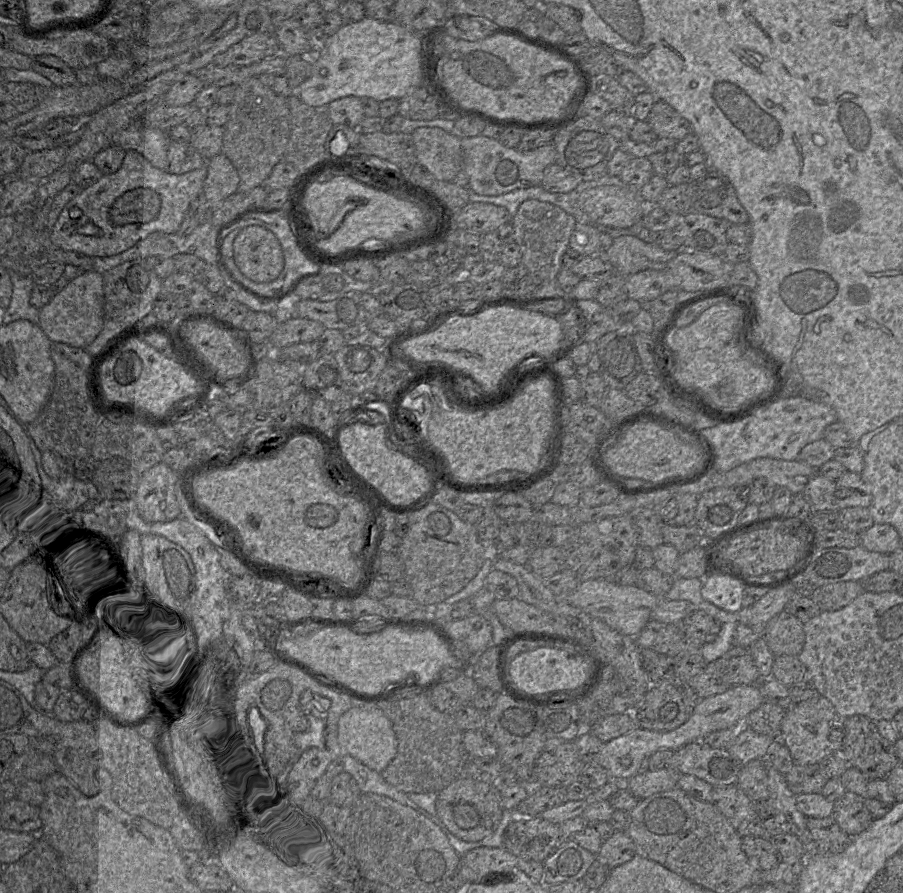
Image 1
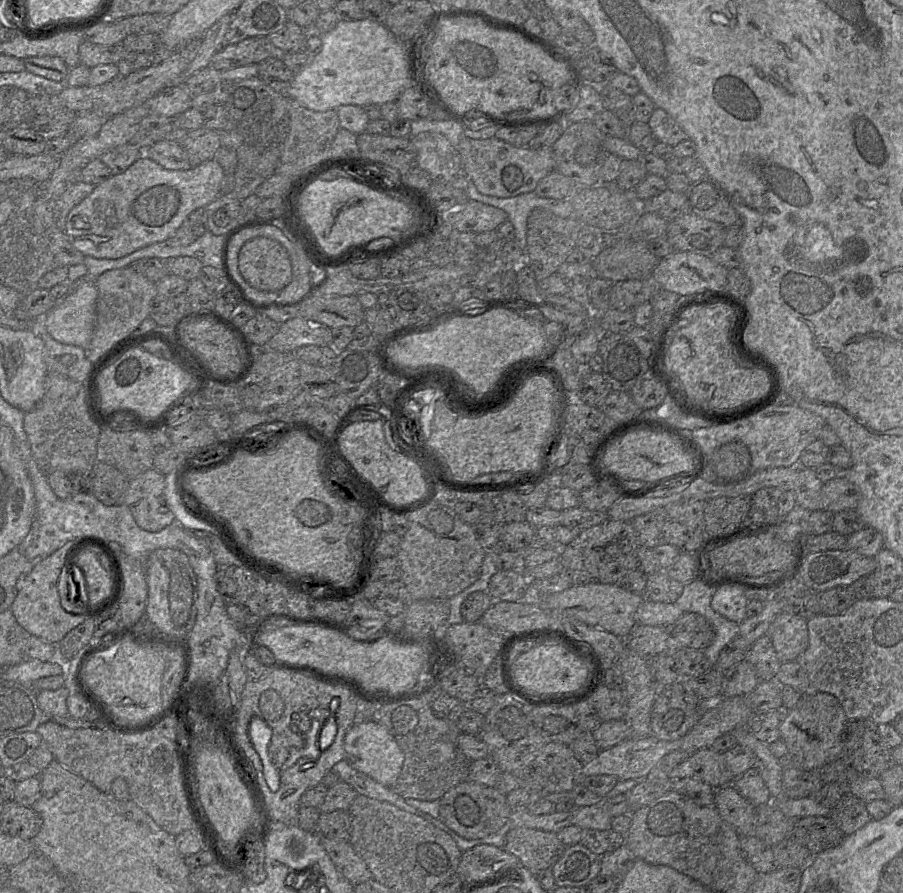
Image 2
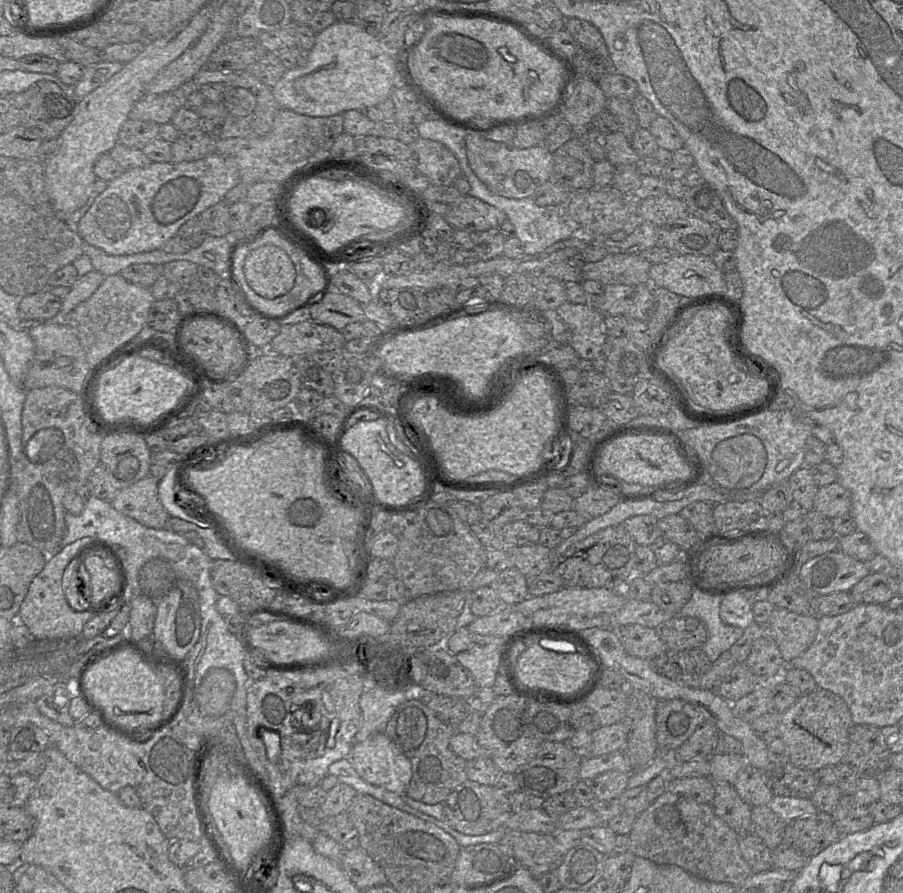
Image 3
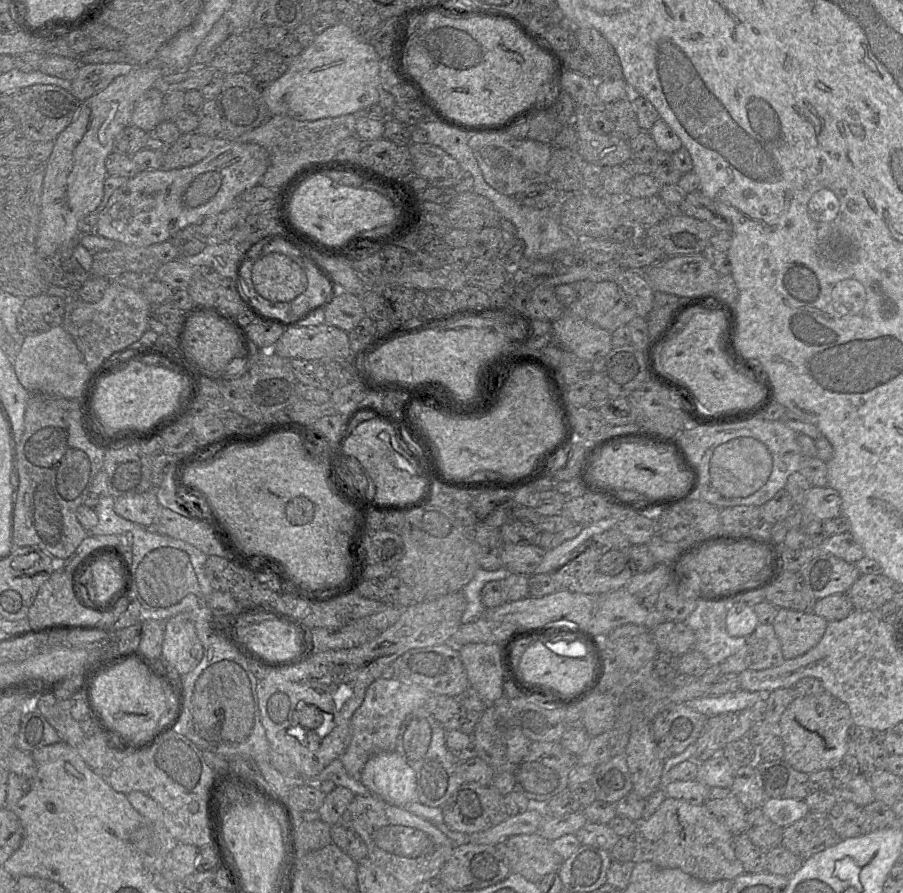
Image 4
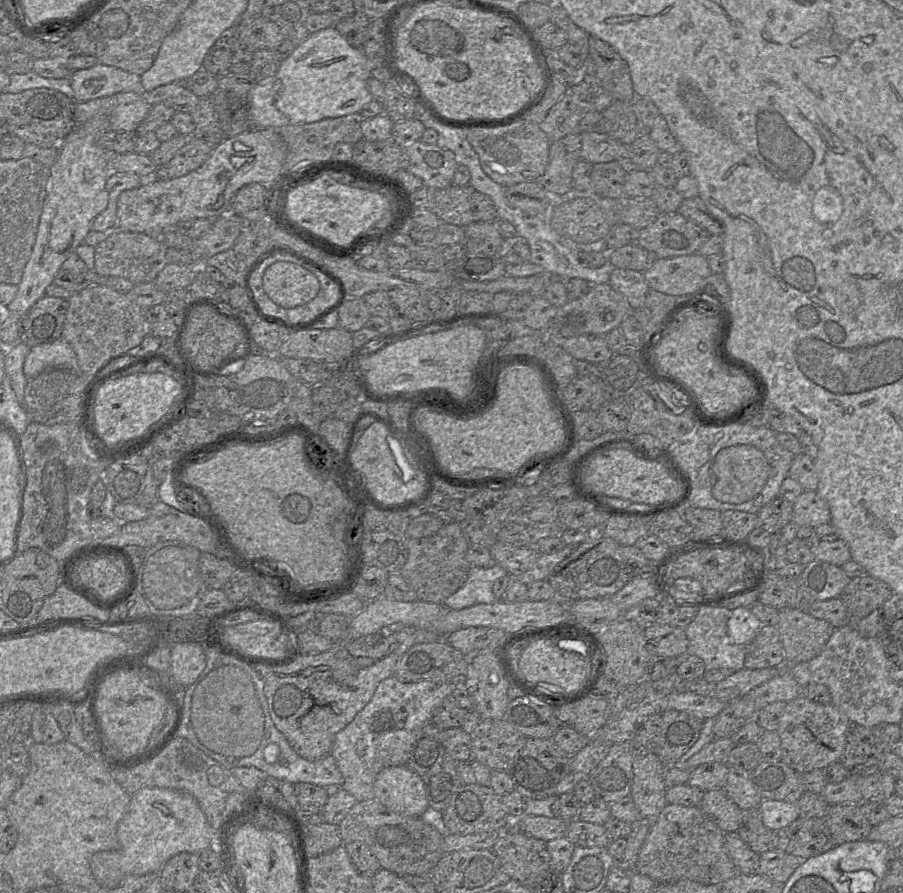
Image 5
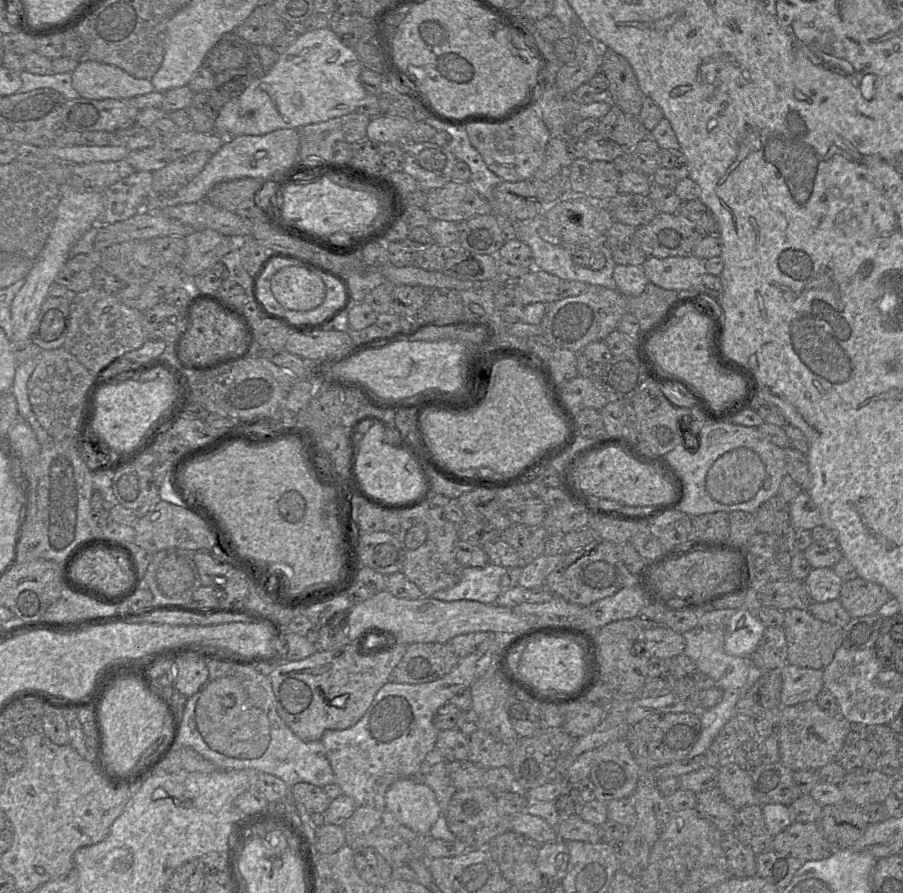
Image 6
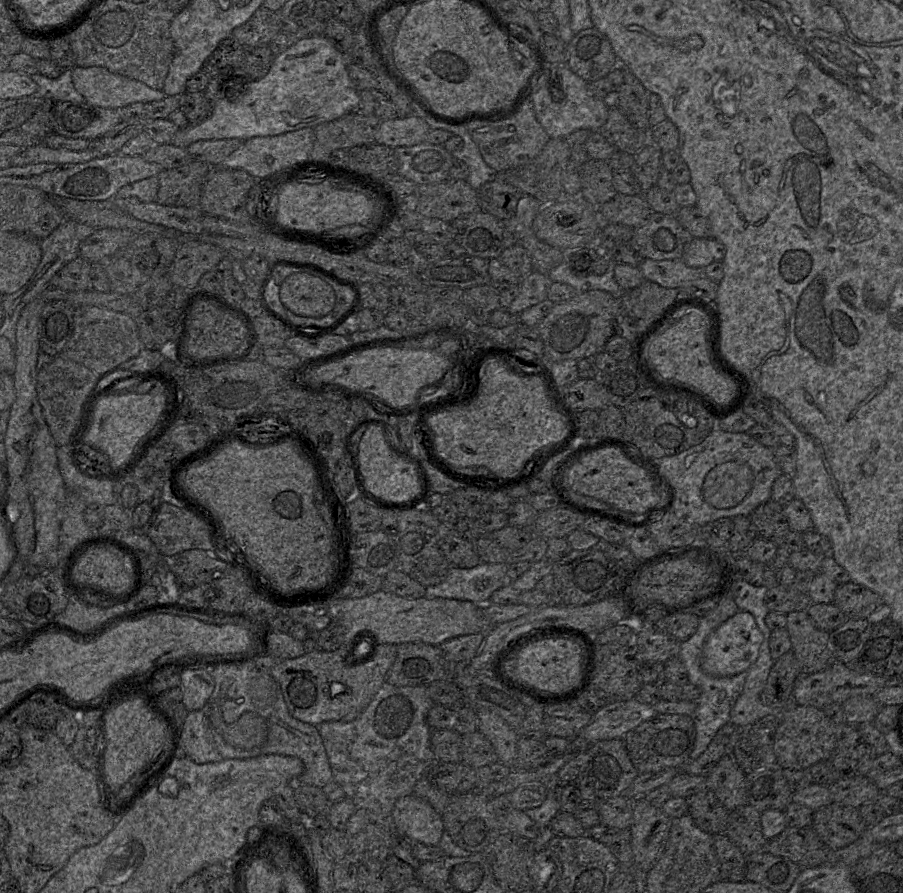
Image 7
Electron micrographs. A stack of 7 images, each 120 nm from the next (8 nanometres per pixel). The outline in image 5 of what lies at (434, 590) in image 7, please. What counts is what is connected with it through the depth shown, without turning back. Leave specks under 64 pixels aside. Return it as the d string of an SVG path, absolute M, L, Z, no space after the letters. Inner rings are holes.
M495 564L492 567L472 566L466 582L444 601L450 609L463 609L480 603L493 603L496 596L494 582L507 574L507 571Z

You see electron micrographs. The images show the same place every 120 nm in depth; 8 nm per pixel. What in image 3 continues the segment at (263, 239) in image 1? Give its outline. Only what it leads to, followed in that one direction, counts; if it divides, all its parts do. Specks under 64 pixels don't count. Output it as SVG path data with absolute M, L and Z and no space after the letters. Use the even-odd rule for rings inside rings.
M264 245L251 251L245 258L243 271L248 286L266 299L287 294L296 280L292 260L275 245Z

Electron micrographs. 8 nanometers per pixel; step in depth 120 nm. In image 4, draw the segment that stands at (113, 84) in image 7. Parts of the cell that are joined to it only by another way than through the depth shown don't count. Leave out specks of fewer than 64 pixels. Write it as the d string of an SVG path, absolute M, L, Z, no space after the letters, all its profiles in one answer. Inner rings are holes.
M128 62L81 64L78 74L71 81L72 95L83 102L106 88L116 77L129 73L135 66L141 65L132 65Z

